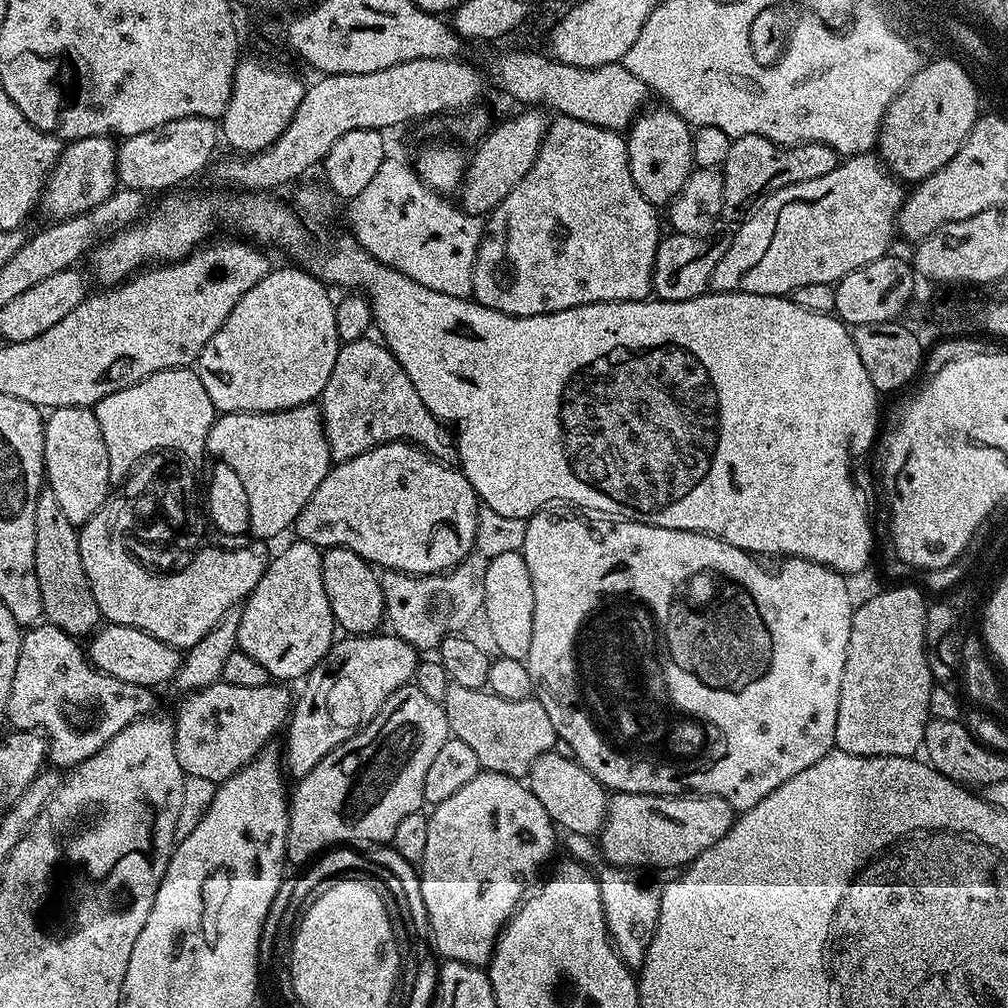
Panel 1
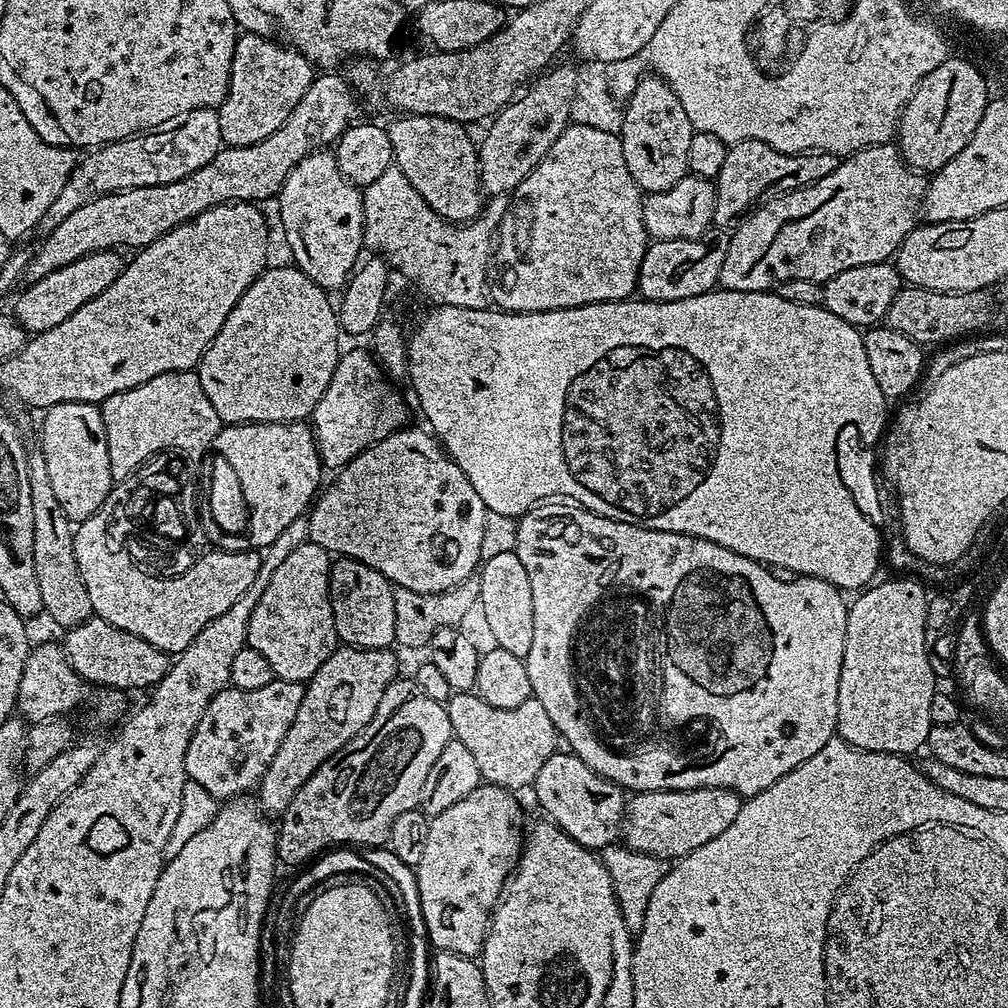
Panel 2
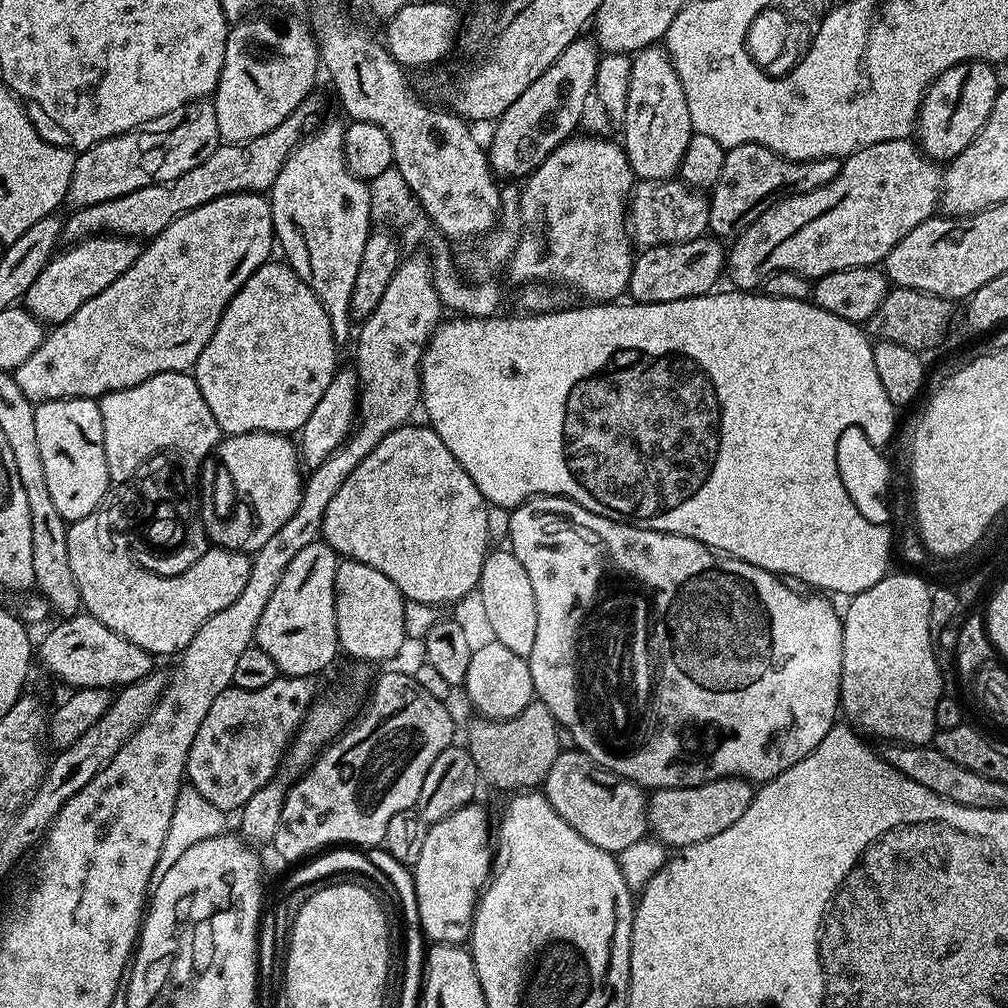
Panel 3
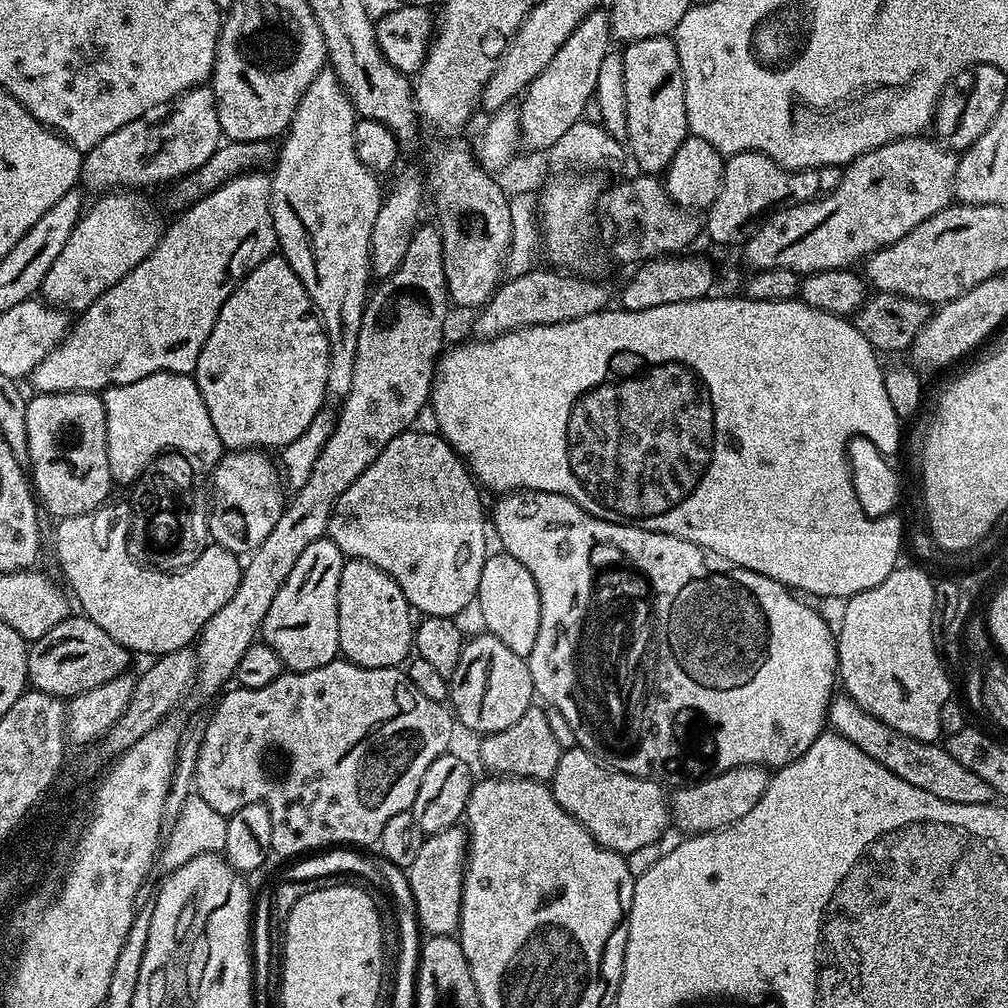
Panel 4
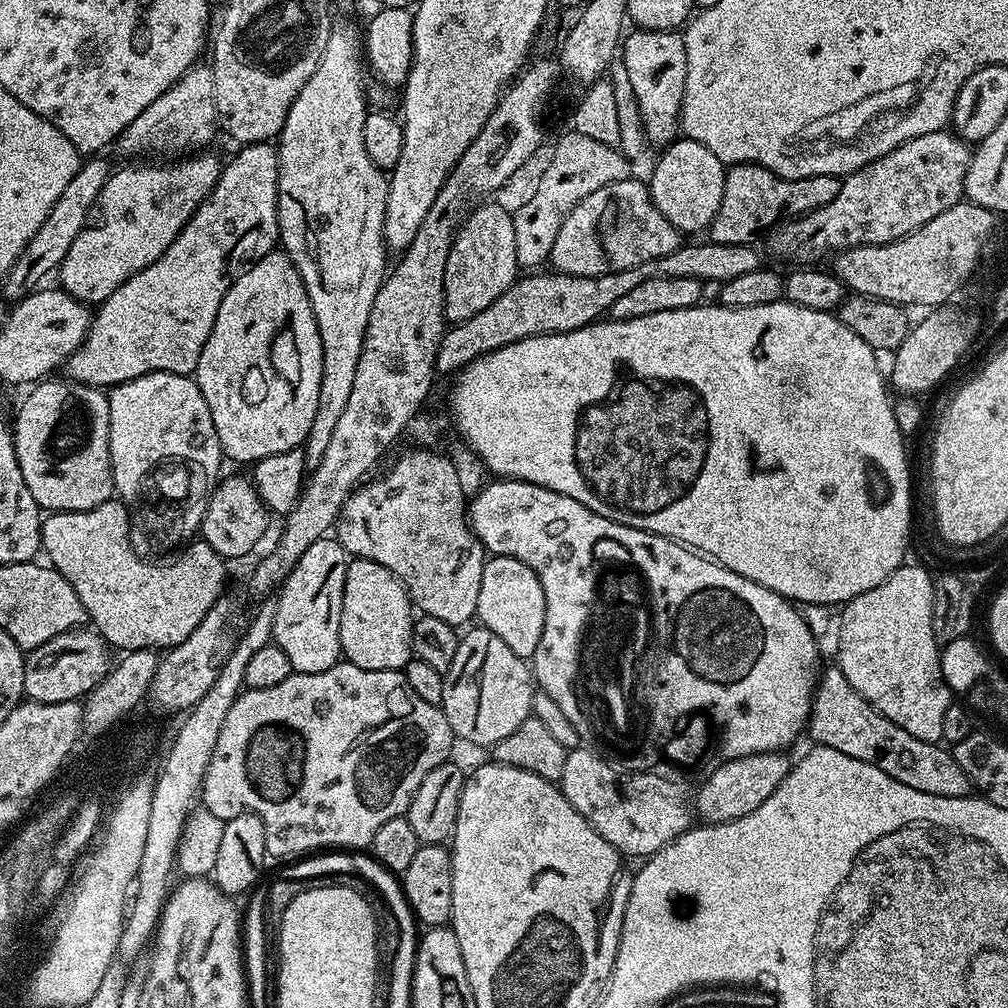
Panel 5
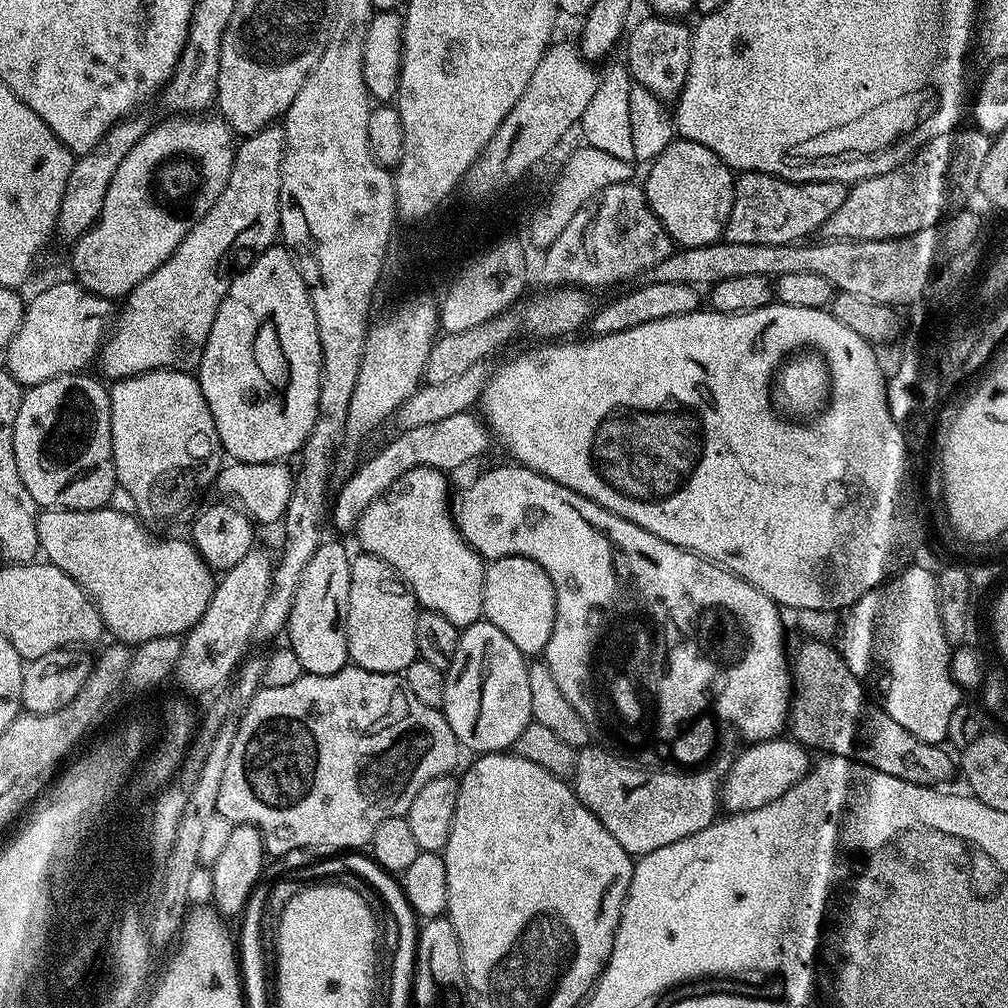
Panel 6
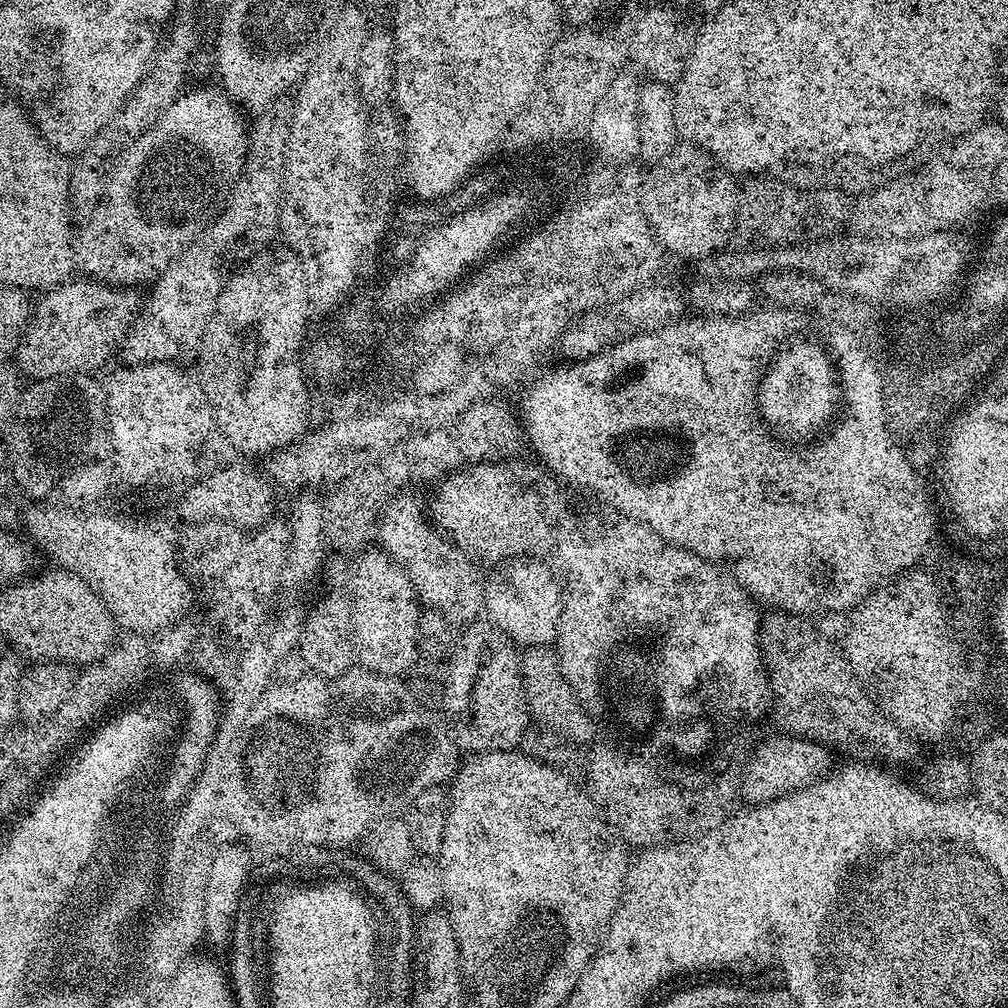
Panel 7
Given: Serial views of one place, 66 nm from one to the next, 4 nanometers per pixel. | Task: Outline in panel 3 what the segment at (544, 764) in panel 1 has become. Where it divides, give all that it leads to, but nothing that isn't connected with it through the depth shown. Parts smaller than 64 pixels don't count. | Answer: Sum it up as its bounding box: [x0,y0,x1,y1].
[542,750,646,854]

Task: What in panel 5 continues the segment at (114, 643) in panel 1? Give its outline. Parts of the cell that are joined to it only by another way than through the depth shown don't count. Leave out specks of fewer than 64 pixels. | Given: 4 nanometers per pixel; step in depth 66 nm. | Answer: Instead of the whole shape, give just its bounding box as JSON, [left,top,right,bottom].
[24,631,114,704]

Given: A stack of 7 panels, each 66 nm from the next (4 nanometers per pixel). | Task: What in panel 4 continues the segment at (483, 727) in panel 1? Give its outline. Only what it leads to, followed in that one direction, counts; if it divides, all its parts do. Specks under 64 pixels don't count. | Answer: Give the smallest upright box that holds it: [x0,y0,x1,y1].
[480,706,561,781]

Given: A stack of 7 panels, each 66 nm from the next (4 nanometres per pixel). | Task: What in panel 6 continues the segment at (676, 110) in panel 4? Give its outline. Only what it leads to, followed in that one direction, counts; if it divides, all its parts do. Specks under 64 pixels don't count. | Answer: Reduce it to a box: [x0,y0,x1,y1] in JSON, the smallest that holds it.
[626,14,693,102]

